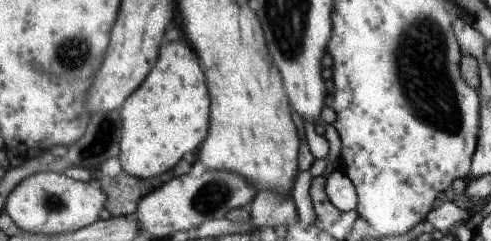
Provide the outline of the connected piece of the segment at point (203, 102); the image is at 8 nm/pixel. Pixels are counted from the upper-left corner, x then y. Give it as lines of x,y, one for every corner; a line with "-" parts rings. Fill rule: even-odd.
165,43
161,61
157,59
145,83
129,95
119,111
122,132
118,157
123,172
130,176
149,179
164,174
172,170
187,151
203,143
209,129
209,93
205,75
185,43

